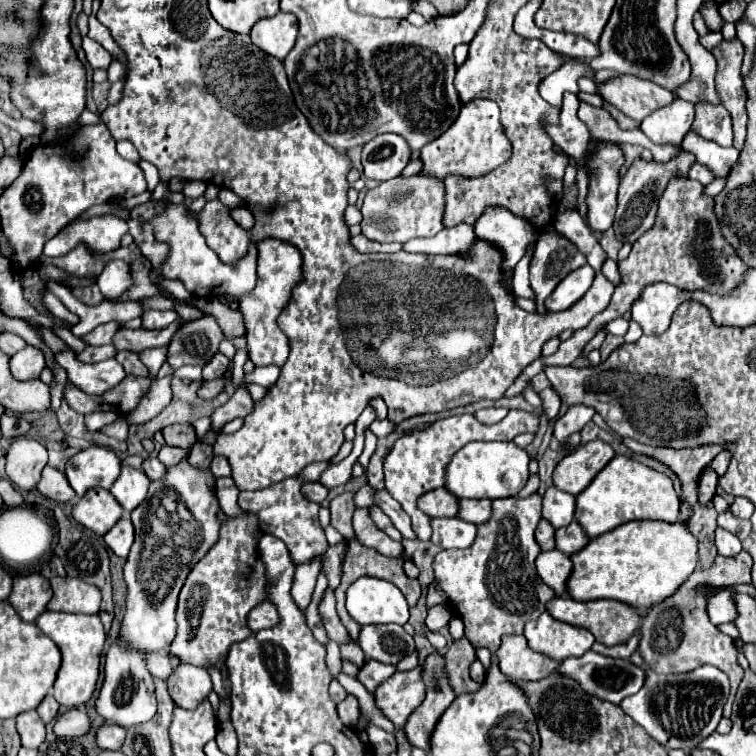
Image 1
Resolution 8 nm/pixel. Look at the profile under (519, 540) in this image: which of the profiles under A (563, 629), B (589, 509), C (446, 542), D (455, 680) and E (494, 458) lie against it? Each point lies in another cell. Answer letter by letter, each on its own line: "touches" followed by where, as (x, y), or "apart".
A: touches (531, 620)
B: apart
C: touches (463, 547)
D: touches (470, 642)
E: touches (505, 497)

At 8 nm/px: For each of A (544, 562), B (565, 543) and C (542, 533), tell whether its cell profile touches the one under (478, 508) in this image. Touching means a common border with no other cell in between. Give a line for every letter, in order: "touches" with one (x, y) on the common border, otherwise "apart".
A: apart
B: apart
C: apart

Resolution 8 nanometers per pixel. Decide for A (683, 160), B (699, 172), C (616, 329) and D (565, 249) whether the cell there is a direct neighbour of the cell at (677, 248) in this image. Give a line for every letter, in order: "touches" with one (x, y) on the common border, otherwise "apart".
A: touches (658, 200)
B: touches (695, 179)
C: touches (611, 320)
D: apart

